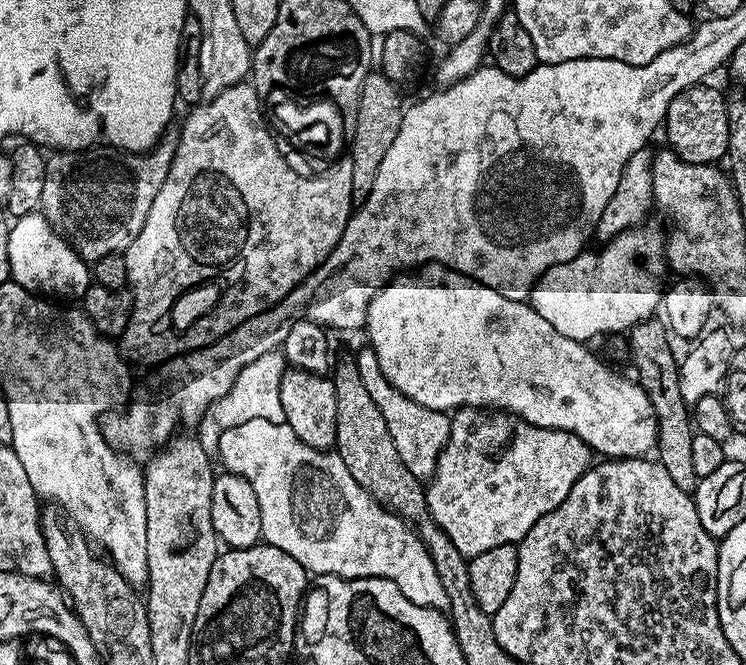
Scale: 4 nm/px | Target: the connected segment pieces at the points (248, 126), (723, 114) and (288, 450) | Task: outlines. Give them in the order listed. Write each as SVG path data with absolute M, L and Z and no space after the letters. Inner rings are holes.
M251 83L230 86L214 99L195 105L189 112L192 113L185 118L184 125L178 128L170 174L166 174L166 182L162 182L162 190L158 190L138 238L134 238L128 251L123 253L132 313L126 330L118 338L118 347L129 361L145 360L148 364L159 365L181 355L186 345L172 329L176 324L172 315L184 296L190 295L195 288L210 291L211 280L220 283L221 305L213 306L212 312L216 315L213 320L192 324L185 330L184 336L192 348L208 347L237 328L241 319L282 302L282 298L286 298L286 294L301 284L328 257L330 250L338 246L338 238L342 238L342 230L346 230L354 211L352 159L337 159L333 163L337 164L326 169L321 176L303 176L295 172L284 161L285 153L266 123L262 97ZM223 307L228 312L240 307L241 312L227 320L220 316Z
M701 82L694 88L679 92L670 102L668 112L664 116L662 132L668 135L667 147L676 155L691 164L721 163L728 154L730 142L730 126L727 120L727 102L723 91L707 88Z
M260 417L234 426L222 434L218 460L224 463L227 471L246 478L246 482L254 486L262 514L260 534L263 543L286 550L286 554L290 554L290 558L294 558L310 574L342 576L346 580L371 576L382 578L397 584L410 602L441 610L449 607L446 586L442 586L442 578L438 578L438 570L434 568L428 547L416 529L404 517L388 511L369 492L362 490L336 451L306 446L306 442L302 442L302 438L298 438L288 424L270 422Z

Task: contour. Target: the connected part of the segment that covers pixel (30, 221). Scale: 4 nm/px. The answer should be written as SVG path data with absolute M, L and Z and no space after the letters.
M35 211L15 219L8 231L7 254L10 259L9 277L28 292L60 302L76 302L86 294L90 283L89 265L81 261L80 255L43 213Z

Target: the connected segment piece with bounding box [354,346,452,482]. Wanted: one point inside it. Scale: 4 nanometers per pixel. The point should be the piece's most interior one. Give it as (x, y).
(420, 434)

